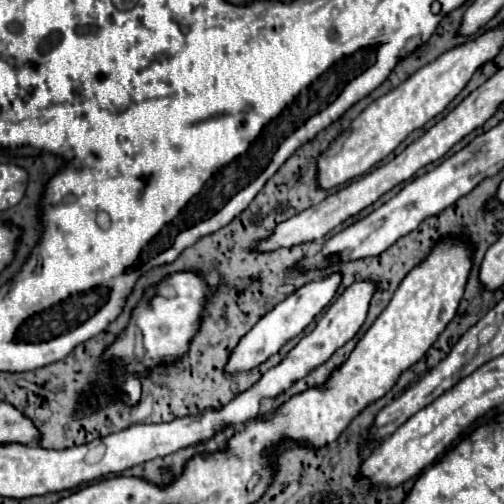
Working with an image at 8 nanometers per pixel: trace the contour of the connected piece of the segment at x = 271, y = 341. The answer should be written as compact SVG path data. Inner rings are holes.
M338 272L328 278L314 280L306 286L302 286L300 290L296 290L294 294L290 294L278 306L274 306L264 318L260 318L254 324L254 328L248 334L244 334L244 338L240 338L240 342L232 350L232 354L228 358L228 366L224 370L228 370L228 374L236 374L236 372L252 370L252 368L260 366L262 362L266 362L272 354L276 354L284 346L284 342L288 342L288 340L296 338L300 332L304 332L304 328L330 304L330 300L334 298L334 294L340 286L340 280L342 280L342 276Z

